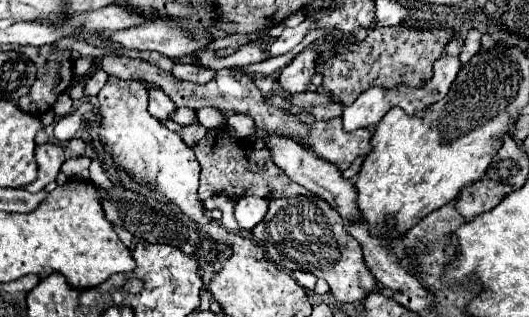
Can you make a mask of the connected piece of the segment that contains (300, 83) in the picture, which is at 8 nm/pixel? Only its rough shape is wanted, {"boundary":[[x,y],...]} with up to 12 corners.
{"boundary":[[317,46],[299,52],[277,78],[289,94],[305,92]]}

